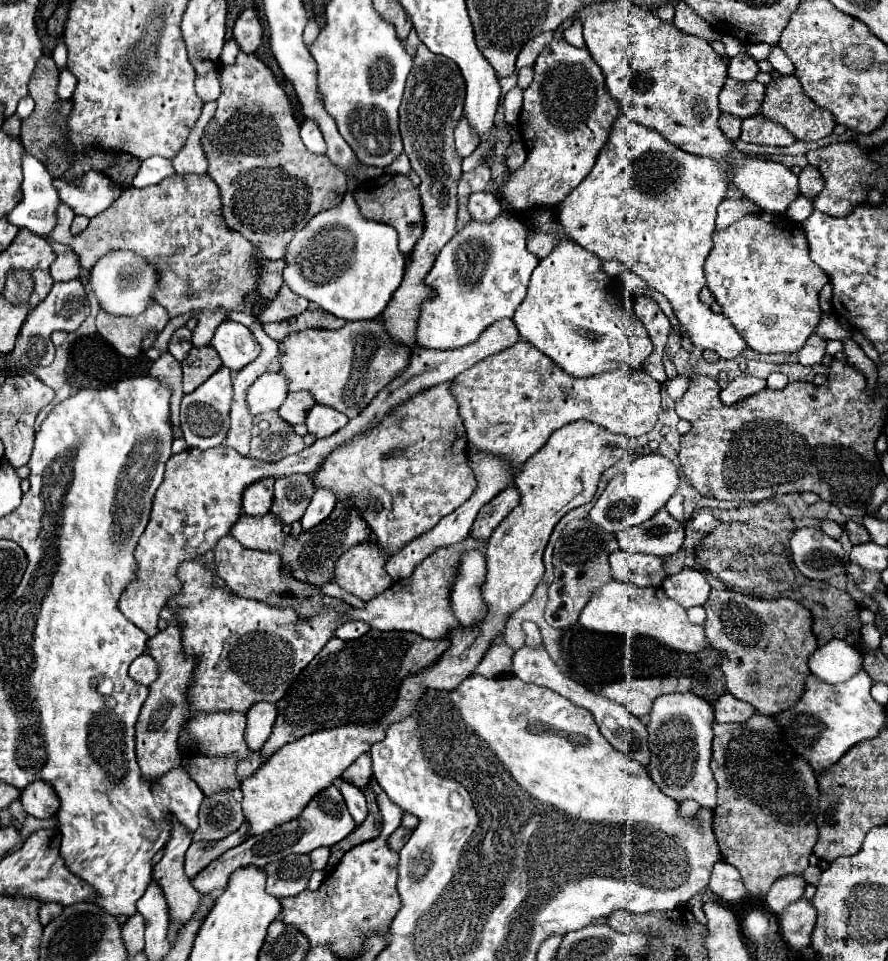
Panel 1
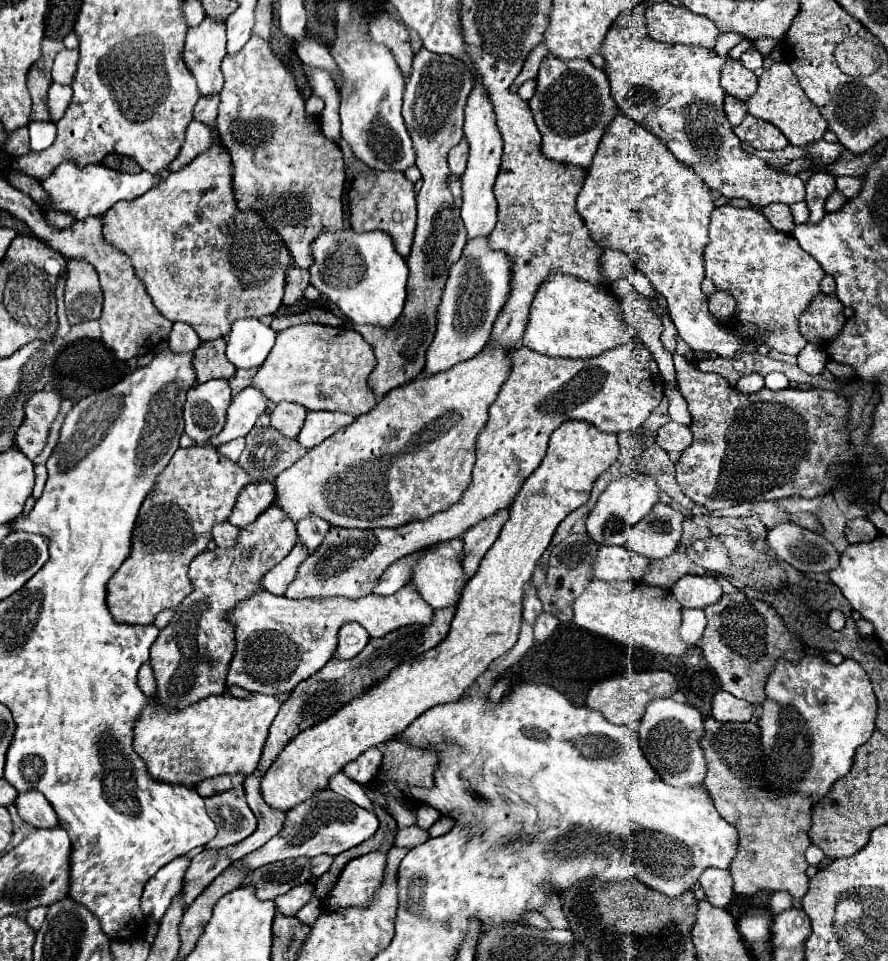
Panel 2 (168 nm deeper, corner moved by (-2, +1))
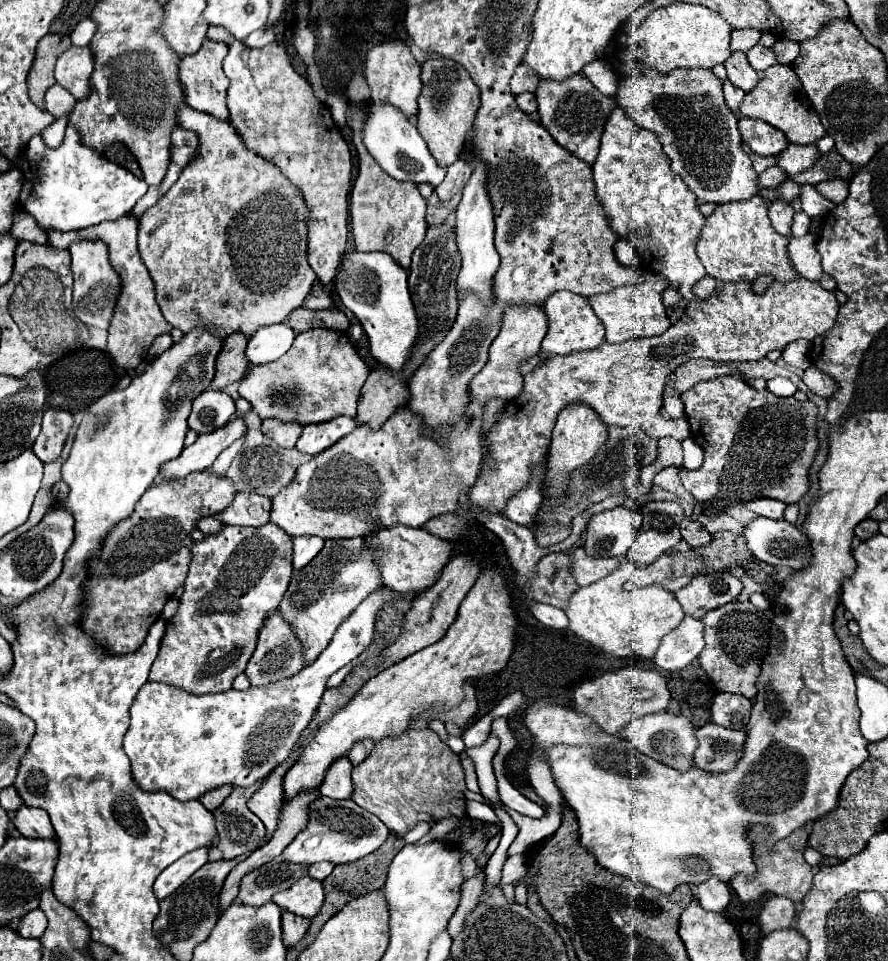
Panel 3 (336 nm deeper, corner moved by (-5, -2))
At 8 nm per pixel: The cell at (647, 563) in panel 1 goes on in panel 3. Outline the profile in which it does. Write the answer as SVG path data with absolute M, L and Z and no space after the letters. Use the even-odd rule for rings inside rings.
M577 547L573 551L573 557L575 557L575 565L573 565L573 575L575 575L575 581L577 585L591 585L603 577L607 577L609 573L613 573L623 557L591 557L585 553L583 547Z

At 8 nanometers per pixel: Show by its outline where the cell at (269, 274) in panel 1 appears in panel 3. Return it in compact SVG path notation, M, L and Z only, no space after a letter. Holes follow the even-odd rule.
M315 281L311 293L307 295L307 299L303 301L301 307L305 307L305 309L329 309L331 305L333 305L331 295L327 291L323 291L323 285L319 281Z

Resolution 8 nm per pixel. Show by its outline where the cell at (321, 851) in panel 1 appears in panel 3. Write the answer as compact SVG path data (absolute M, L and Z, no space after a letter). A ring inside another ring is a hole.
M313 863L313 865L309 865L309 877L313 877L313 879L317 879L317 881L323 881L331 871L333 871L333 863Z

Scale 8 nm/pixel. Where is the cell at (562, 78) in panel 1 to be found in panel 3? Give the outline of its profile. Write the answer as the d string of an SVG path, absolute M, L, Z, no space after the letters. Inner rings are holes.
M583 73L571 75L563 81L543 79L535 91L535 97L539 103L537 113L541 117L541 125L551 133L551 137L565 151L569 151L577 159L585 161L587 165L593 165L597 151L599 151L603 127L605 127L611 111L615 109L615 99L611 99L611 97L603 95L599 89L595 89Z

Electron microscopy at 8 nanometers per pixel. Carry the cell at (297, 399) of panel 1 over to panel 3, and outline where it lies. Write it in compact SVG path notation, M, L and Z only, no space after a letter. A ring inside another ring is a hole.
M265 419L261 431L271 437L281 447L295 447L297 439L303 433L303 423L299 421L279 421L279 419Z

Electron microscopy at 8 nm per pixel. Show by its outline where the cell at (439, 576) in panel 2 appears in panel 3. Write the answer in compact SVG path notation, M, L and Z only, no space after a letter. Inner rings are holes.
M403 525L379 527L377 535L365 537L365 539L367 539L369 547L373 547L377 551L375 559L381 567L383 585L387 585L403 595L419 595L425 589L433 587L435 581L441 577L445 565L453 557L453 545L449 541L441 541L423 529L411 529L411 527L403 527Z

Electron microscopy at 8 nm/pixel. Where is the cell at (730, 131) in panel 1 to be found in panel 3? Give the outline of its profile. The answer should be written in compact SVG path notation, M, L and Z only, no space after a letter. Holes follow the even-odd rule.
M723 81L723 93L725 93L725 103L727 103L727 107L729 107L735 115L739 115L739 105L743 103L745 93L743 93L741 89L737 89L731 81Z

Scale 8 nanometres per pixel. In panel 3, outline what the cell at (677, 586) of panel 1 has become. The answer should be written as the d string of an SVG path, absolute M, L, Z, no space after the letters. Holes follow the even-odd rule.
M729 573L697 575L689 585L675 593L675 597L681 603L685 615L701 619L707 611L735 601L741 593L741 587L741 581Z

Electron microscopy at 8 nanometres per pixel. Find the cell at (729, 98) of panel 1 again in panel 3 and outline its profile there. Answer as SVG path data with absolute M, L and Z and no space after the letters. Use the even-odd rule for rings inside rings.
M731 53L731 57L725 61L725 69L727 69L727 79L745 93L755 89L755 85L759 83L759 77L755 69L747 63L745 53Z

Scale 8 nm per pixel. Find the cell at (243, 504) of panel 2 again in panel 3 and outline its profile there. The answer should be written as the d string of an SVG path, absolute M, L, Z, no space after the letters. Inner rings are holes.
M237 493L235 501L227 511L219 513L219 519L225 525L251 525L259 527L269 523L271 499L257 493Z

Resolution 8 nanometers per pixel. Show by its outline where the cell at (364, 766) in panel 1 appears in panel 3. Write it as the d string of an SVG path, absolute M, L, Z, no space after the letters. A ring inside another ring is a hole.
M367 739L367 741L363 741L363 743L357 743L351 751L349 751L349 761L353 763L353 767L357 767L359 763L363 763L365 759L367 759L367 755L373 751L373 743Z

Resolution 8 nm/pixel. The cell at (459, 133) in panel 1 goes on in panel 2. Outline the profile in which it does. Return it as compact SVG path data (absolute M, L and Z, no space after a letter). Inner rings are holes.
M462 140L456 148L450 150L448 154L448 166L452 176L462 176L464 168L466 168L466 158L468 158L468 142Z

